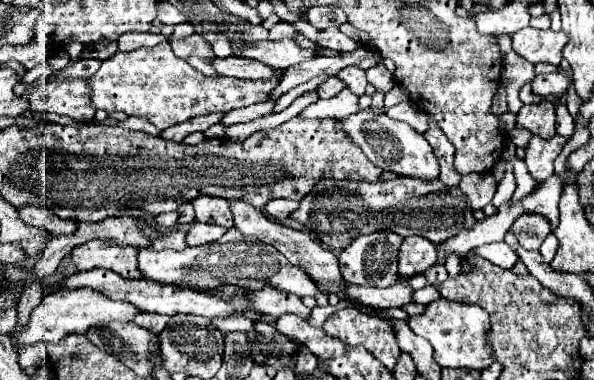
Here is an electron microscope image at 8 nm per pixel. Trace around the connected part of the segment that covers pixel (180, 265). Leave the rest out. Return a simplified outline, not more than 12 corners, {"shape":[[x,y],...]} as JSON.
{"shape":[[232,227],[184,251],[140,249],[146,279],[322,293],[272,245]]}

